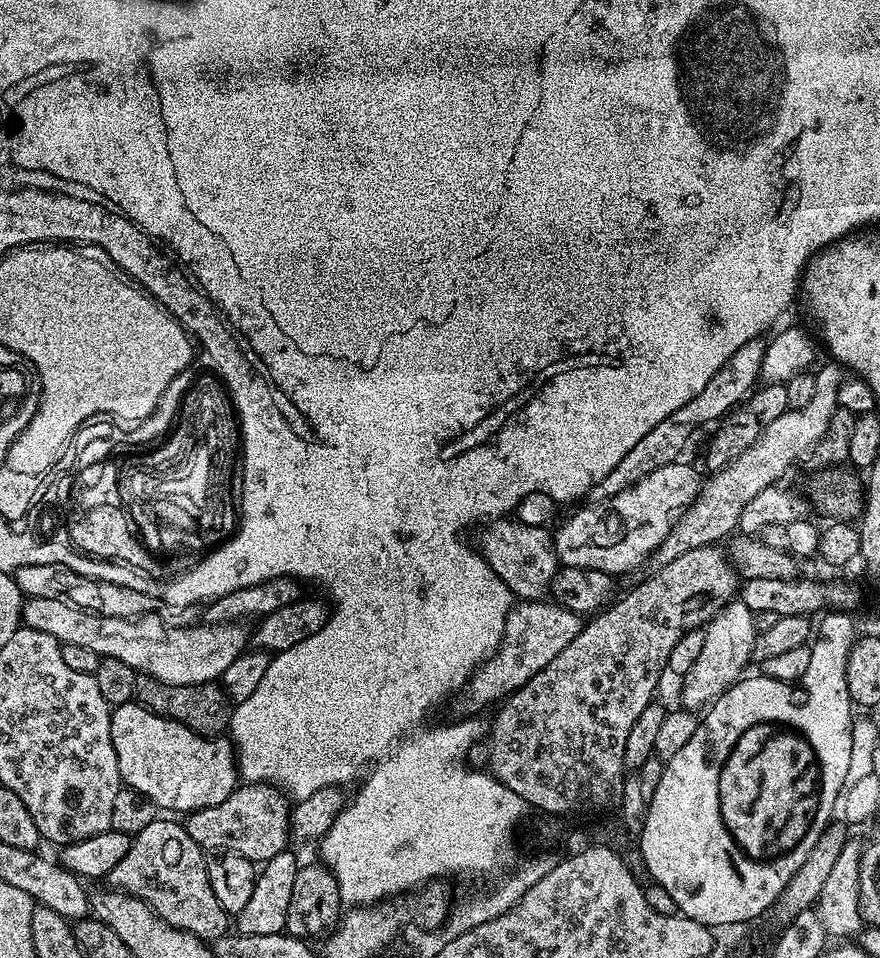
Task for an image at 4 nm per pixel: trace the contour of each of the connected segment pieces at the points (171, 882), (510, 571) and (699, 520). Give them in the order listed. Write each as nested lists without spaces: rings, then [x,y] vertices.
[[[158,818],[132,837],[130,850],[126,850],[122,862],[114,866],[110,877],[111,887],[146,901],[170,926],[186,930],[205,942],[216,941],[220,936],[229,935],[230,914],[222,910],[222,902],[218,902],[218,898],[214,898],[214,890],[210,890],[209,857],[205,849],[200,848],[198,842],[194,842],[194,838],[190,838],[183,823],[175,824],[172,820],[175,819]]]
[[[515,518],[493,520],[485,523],[480,530],[478,551],[486,558],[494,574],[498,574],[498,578],[506,582],[513,597],[524,602],[543,601],[549,595],[552,579],[558,571],[553,533],[547,527],[526,526]]]
[[[835,362],[827,363],[821,363],[815,369],[814,394],[810,397],[810,402],[806,402],[806,406],[789,408],[788,411],[778,414],[778,418],[767,424],[760,437],[745,452],[738,454],[734,462],[711,473],[703,481],[696,501],[684,511],[684,515],[670,530],[662,546],[656,548],[654,560],[657,565],[674,562],[674,558],[686,554],[686,550],[691,548],[716,544],[716,536],[731,537],[739,529],[742,510],[746,510],[746,506],[762,490],[779,485],[783,481],[780,479],[791,470],[792,464],[799,460],[801,463],[807,457],[808,452],[822,438],[822,434],[826,434],[826,426],[830,426],[830,418],[834,418],[838,407],[840,386],[846,379],[841,365]]]

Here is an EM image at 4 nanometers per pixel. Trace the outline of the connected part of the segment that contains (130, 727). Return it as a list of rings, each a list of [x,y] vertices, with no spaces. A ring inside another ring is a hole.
[[[135,702],[118,705],[112,708],[112,717],[110,718],[110,738],[114,746],[114,754],[118,758],[118,770],[120,771],[120,779],[127,787],[138,790],[142,794],[146,794],[156,804],[157,809],[166,811],[168,814],[176,814],[172,812],[181,812],[187,814],[189,812],[197,812],[206,806],[218,806],[218,802],[226,802],[226,798],[230,798],[230,794],[238,786],[238,769],[236,767],[236,749],[227,735],[218,736],[200,736],[194,730],[190,730],[182,722],[171,720],[165,716],[159,716],[150,711],[149,708],[143,708],[141,704]]]

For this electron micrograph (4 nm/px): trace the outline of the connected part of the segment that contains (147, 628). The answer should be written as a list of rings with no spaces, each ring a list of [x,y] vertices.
[[[27,597],[20,610],[23,627],[42,630],[59,640],[61,645],[82,646],[101,658],[118,659],[133,668],[137,674],[153,676],[164,684],[194,686],[219,681],[226,666],[241,656],[250,644],[250,632],[243,623],[210,624],[201,622],[191,628],[173,628],[159,615],[141,616],[135,620],[110,618],[97,612],[88,612],[61,597]]]

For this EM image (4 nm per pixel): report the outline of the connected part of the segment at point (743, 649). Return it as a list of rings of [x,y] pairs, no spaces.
[[[738,598],[726,605],[713,620],[709,620],[704,628],[706,643],[694,666],[690,666],[688,673],[682,677],[681,684],[684,685],[680,688],[680,700],[684,704],[681,705],[688,710],[707,709],[713,700],[741,679],[746,672],[744,667],[753,663],[752,651],[757,635],[753,613]]]

